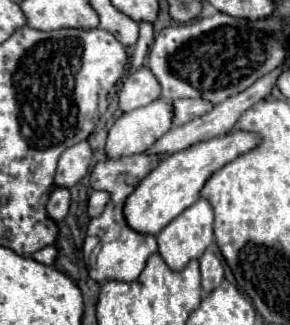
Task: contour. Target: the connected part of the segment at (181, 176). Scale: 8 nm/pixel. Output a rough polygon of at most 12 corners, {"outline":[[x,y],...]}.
{"outline":[[237,131],[169,155],[123,205],[157,235],[199,199],[205,179],[259,135]]}

